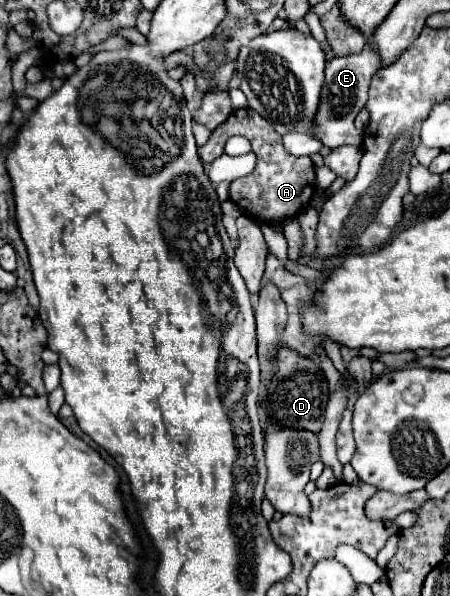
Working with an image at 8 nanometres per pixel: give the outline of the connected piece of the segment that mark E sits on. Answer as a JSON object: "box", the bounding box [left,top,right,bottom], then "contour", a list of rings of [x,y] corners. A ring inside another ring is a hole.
{"box":[320,37,382,149],"contour":[[[372,37],[366,41],[366,47],[358,55],[348,57],[334,57],[326,63],[326,83],[324,83],[324,99],[320,99],[320,129],[324,129],[324,137],[320,141],[330,149],[340,145],[362,145],[362,133],[354,127],[354,117],[366,105],[368,99],[368,85],[372,75],[380,69],[382,59],[380,53],[372,47]]]}

